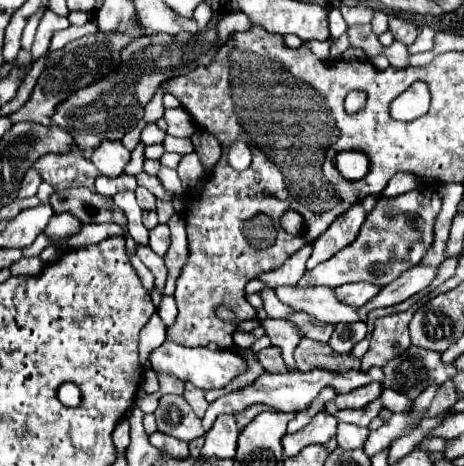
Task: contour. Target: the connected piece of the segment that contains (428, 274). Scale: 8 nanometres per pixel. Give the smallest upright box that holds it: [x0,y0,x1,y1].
[358,264,438,322]

